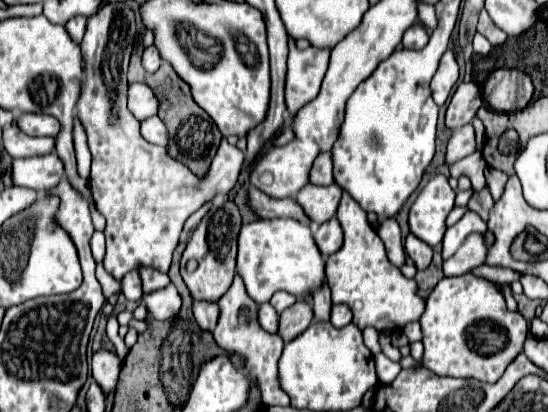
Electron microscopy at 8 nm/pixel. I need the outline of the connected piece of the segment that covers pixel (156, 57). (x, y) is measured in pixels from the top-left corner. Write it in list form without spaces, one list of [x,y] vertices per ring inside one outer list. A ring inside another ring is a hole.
[[[148,46],[144,50],[144,68],[146,68],[146,72],[154,74],[154,70],[158,70],[160,64],[162,64],[162,56],[160,56],[158,48],[156,46]]]

